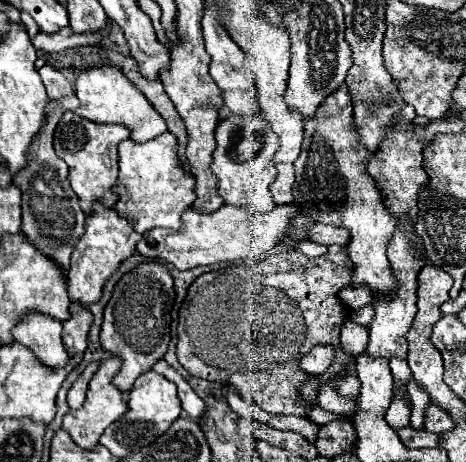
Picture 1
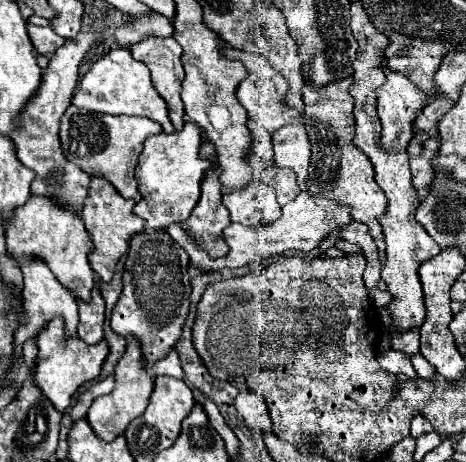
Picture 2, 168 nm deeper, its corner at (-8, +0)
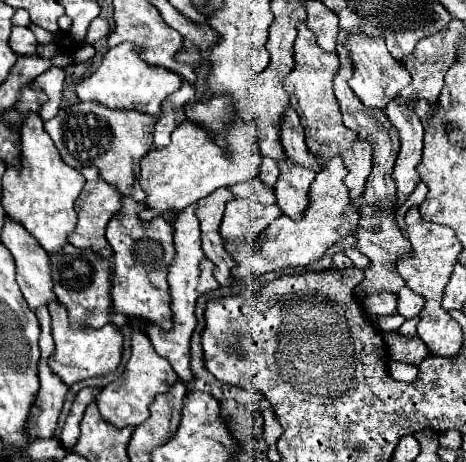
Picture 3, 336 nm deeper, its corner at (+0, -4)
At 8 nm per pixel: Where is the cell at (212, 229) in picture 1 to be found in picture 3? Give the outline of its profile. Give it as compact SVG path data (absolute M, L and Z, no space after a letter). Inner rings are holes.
M338 156L328 160L328 164L316 176L316 180L310 188L310 204L308 204L302 220L294 222L282 214L260 234L256 244L240 246L234 242L226 242L226 250L232 252L232 256L236 258L236 264L238 264L234 268L234 276L238 276L238 278L242 278L246 274L260 276L260 274L278 272L284 268L310 266L314 262L320 262L324 252L332 244L354 234L356 226L358 226L360 212L348 198L348 188L344 188L344 182L342 182L344 176L346 176L344 162Z

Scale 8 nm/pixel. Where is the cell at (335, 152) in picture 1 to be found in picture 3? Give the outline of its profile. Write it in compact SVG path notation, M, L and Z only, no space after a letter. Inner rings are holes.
M298 22L298 36L294 40L294 70L284 78L284 90L290 96L290 106L298 112L302 120L306 144L310 152L318 156L318 162L324 166L334 156L344 158L344 164L348 168L346 188L350 190L350 200L356 200L364 192L364 184L372 170L372 144L360 140L354 130L348 130L342 124L338 100L332 92L332 78L338 68L338 56L324 52L316 44L316 36L312 30L308 30L306 22Z

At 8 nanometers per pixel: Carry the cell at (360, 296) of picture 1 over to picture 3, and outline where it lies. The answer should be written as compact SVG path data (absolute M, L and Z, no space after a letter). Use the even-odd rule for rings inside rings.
M404 286L398 292L398 314L404 318L414 318L422 312L424 308L424 298L416 292L412 292L408 286Z

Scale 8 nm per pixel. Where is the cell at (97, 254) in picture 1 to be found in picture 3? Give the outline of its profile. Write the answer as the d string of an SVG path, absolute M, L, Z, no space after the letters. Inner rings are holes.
M82 168L80 172L86 176L86 184L84 184L84 190L82 190L80 198L76 198L76 204L74 204L74 210L78 214L78 222L76 222L76 228L70 236L70 242L76 248L92 248L100 256L110 258L112 248L108 248L108 240L106 240L104 232L106 232L106 226L108 226L110 218L120 210L122 194L116 192L116 188L112 188L112 184L108 184L100 178L98 168Z

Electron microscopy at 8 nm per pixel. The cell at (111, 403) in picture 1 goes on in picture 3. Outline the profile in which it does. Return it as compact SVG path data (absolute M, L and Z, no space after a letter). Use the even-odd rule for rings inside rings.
M140 330L132 332L132 356L126 364L126 370L122 372L122 376L118 380L114 380L112 384L104 386L100 390L100 394L96 396L98 400L98 410L102 414L102 418L110 424L114 424L116 428L126 428L126 426L138 426L142 424L148 416L150 416L150 402L166 392L174 382L178 380L178 374L172 370L170 362L164 360L162 356L158 356L158 352L152 348L152 342L148 340L148 336Z

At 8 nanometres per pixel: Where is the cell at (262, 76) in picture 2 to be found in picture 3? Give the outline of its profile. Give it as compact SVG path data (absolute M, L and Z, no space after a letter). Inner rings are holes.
M288 108L286 116L282 118L282 132L280 132L280 142L288 154L288 158L296 164L300 164L302 168L320 172L322 166L318 164L316 156L312 156L308 152L308 146L304 142L304 130L300 124L300 118L296 114L294 108Z

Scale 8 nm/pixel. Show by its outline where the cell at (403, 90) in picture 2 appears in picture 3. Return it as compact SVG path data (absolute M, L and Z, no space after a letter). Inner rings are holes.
M348 32L346 48L354 66L354 74L348 80L348 86L366 106L376 106L384 110L384 106L400 92L400 88L406 88L410 84L410 74L404 66L396 64L380 36L356 36L354 32Z

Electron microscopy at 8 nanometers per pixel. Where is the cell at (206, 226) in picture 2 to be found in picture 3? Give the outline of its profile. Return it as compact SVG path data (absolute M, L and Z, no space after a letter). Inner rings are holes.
M194 206L184 208L184 212L178 214L174 226L174 248L176 256L168 268L168 284L170 284L170 296L172 296L172 312L174 312L174 326L170 332L164 332L162 328L156 328L156 324L146 324L146 334L152 340L152 346L160 356L170 360L172 368L180 376L182 384L188 384L192 380L190 370L190 336L198 324L196 320L196 302L204 292L212 292L220 288L220 284L214 278L214 264L206 260L202 246L200 246L200 226L194 214Z

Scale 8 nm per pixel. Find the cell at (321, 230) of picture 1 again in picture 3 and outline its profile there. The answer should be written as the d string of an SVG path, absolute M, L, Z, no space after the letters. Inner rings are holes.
M376 204L362 206L360 208L360 224L358 224L358 230L356 230L356 238L358 238L356 248L372 260L372 266L364 270L366 276L364 276L364 282L360 284L364 288L364 292L370 294L370 292L388 290L388 292L398 294L400 288L406 286L406 280L398 274L396 264L398 264L398 260L402 260L406 256L412 256L414 250L412 250L410 242L404 240L404 236L400 234L400 228L394 222L394 208L392 206L380 208Z

